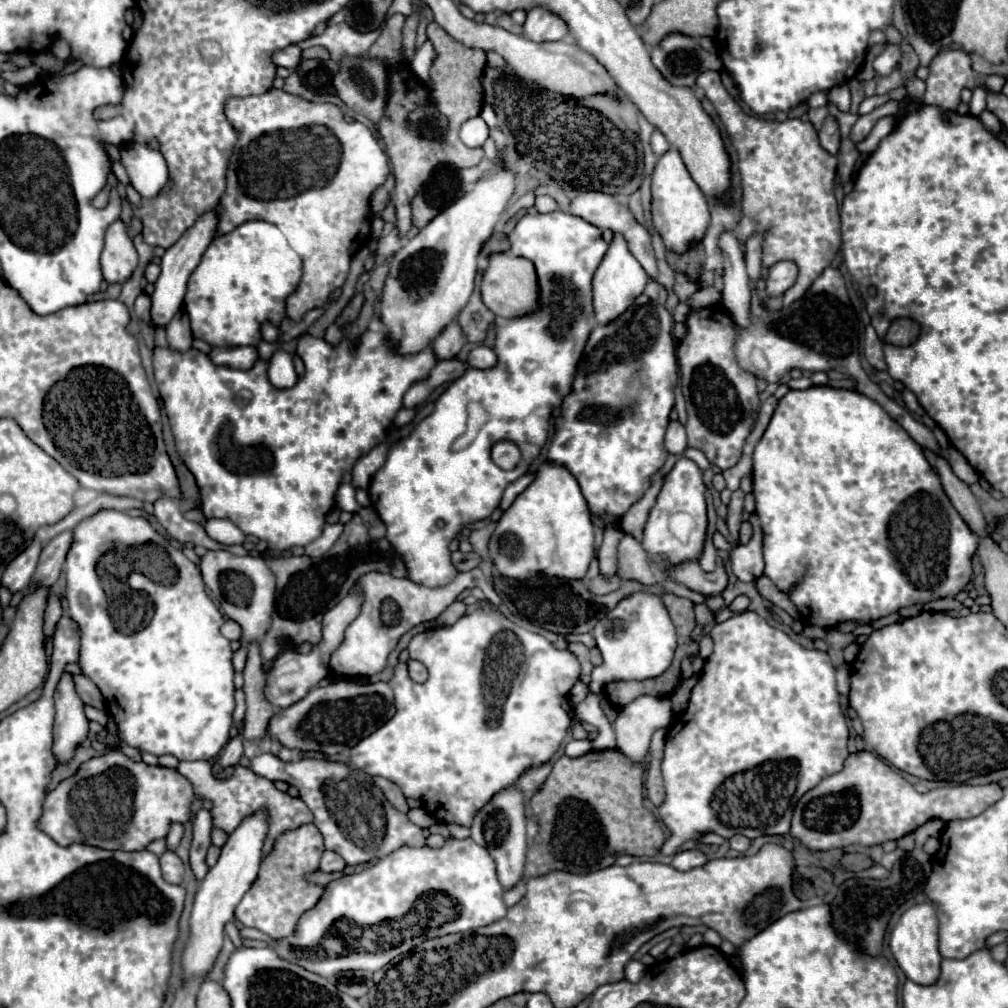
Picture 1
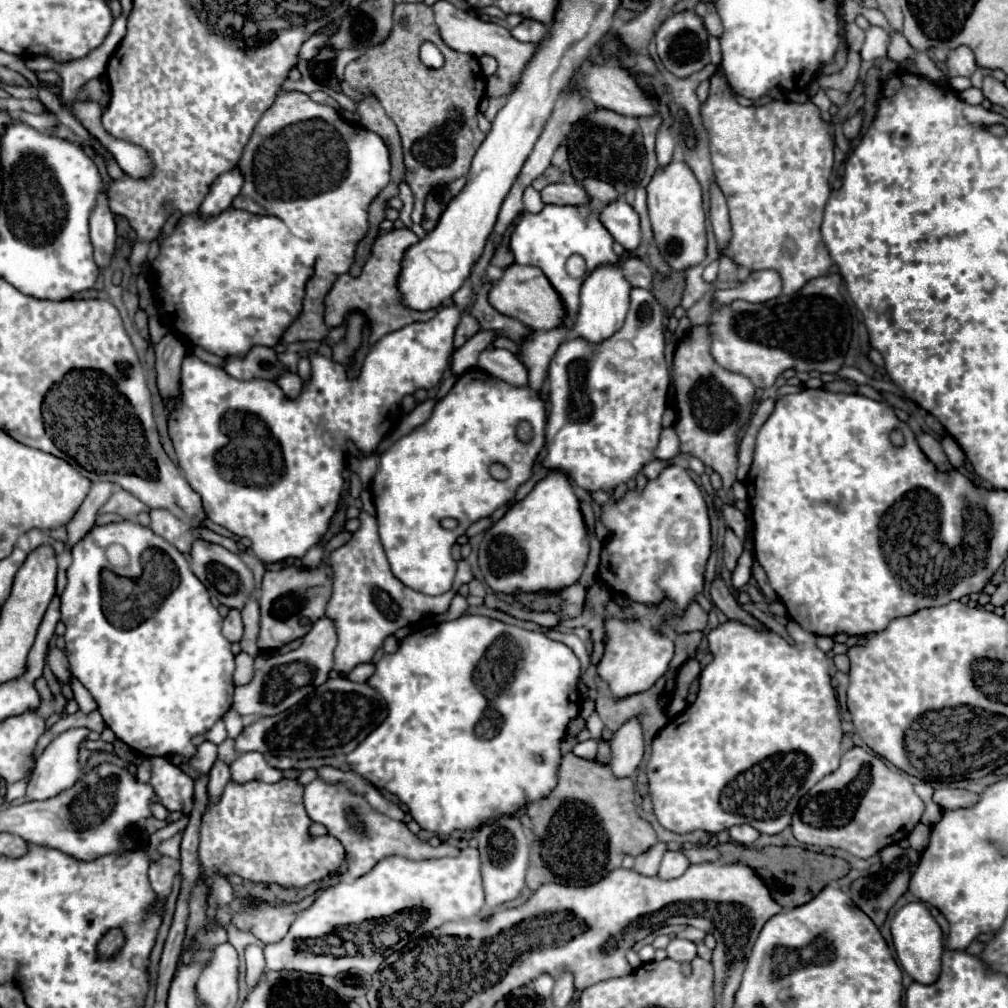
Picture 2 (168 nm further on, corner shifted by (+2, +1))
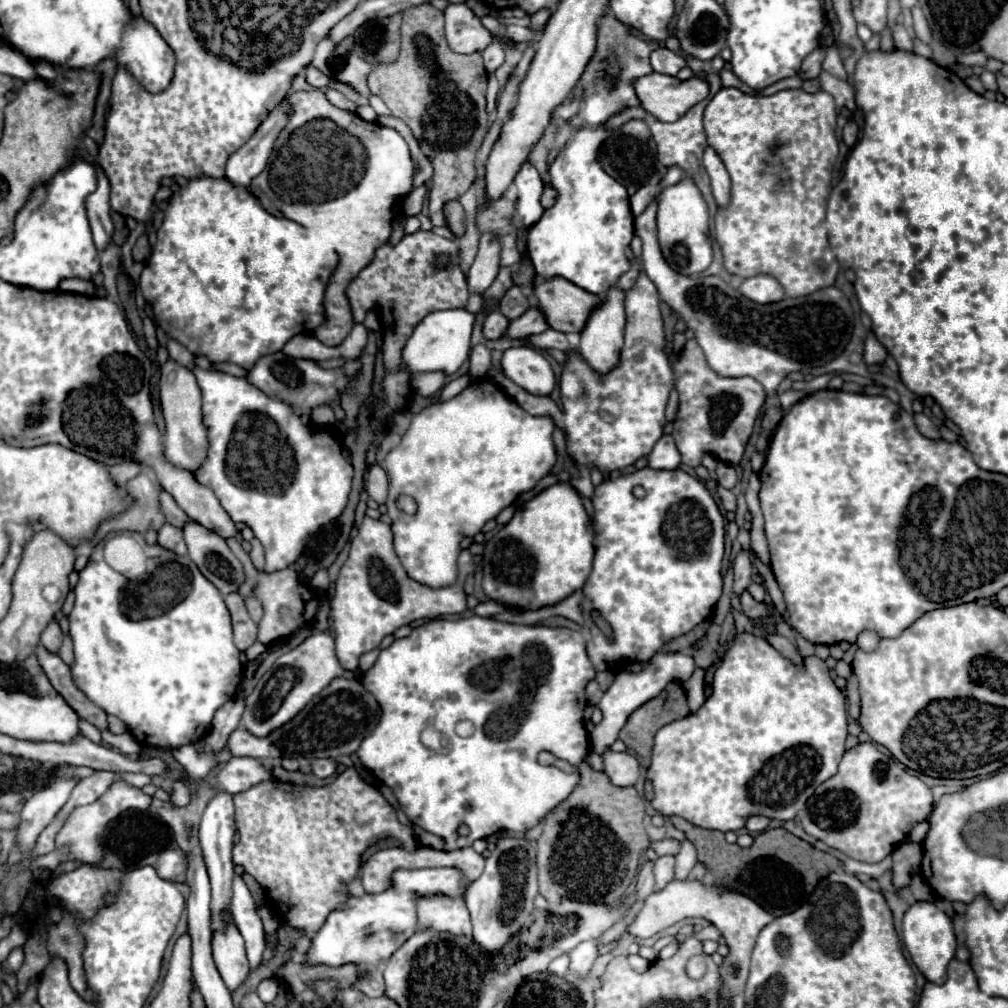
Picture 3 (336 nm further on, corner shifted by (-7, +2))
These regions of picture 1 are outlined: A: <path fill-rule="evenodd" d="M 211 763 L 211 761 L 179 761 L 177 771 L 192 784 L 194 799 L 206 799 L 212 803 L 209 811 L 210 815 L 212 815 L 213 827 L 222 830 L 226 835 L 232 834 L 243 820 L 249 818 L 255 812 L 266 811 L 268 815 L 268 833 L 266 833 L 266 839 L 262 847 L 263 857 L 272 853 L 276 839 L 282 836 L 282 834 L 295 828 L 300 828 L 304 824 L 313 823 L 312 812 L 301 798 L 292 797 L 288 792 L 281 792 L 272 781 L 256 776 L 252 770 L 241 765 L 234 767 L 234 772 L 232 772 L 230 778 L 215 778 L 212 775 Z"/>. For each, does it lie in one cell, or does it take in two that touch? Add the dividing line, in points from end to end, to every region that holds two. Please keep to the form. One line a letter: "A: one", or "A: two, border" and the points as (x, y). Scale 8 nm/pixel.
A: one

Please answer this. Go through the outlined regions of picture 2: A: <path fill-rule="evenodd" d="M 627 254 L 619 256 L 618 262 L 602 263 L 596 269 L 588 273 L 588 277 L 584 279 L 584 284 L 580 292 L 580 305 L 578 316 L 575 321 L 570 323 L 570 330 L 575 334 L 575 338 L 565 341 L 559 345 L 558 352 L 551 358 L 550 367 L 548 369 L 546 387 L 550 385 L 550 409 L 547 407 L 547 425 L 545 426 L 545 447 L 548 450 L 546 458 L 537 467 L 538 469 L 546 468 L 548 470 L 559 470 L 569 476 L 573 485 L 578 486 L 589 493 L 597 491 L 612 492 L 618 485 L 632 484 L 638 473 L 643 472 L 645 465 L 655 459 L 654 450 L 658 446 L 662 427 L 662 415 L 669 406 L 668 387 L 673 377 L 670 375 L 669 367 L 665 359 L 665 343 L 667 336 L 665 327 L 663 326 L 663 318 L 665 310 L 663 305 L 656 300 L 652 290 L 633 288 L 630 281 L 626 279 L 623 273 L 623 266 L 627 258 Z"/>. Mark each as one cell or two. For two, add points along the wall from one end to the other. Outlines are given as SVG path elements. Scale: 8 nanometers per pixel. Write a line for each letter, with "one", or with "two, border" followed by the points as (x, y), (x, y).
A: two, border (632, 287), (629, 292), (629, 307), (619, 329), (598, 342), (575, 336)

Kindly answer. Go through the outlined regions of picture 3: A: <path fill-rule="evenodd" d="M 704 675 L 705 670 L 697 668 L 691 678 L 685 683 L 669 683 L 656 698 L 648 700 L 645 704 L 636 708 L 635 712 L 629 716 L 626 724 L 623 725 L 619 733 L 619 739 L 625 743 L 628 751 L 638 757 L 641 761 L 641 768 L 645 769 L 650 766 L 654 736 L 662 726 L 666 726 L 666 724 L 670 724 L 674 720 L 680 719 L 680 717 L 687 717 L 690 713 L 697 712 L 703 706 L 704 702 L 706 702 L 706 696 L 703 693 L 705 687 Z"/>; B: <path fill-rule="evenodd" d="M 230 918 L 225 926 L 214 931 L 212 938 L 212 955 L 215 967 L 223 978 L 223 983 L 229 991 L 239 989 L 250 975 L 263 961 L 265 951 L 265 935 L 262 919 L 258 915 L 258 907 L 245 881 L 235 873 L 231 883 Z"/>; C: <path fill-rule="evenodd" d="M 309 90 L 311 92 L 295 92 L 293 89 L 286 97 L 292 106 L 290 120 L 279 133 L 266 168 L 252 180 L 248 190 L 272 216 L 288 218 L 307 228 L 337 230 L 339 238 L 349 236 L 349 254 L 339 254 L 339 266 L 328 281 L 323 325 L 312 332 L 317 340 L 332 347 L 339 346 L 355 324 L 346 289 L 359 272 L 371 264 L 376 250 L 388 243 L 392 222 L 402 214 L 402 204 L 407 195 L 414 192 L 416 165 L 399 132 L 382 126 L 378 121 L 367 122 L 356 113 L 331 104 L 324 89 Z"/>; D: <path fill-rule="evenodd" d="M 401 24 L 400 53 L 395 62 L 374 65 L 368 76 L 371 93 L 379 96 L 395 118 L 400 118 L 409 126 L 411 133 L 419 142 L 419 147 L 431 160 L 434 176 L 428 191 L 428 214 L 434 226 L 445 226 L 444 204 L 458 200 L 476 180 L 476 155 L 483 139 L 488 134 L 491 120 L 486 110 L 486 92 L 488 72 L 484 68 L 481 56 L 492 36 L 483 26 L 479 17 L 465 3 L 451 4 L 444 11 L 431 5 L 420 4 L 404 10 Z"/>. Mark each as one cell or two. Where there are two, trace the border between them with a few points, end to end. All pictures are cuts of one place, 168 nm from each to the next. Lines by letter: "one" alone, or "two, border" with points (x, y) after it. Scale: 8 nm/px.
A: two, border (682, 683), (685, 698), (690, 712)
B: two, border (230, 917), (243, 939), (245, 955), (250, 970)
C: one
D: two, border (444, 11), (443, 32), (446, 43), (458, 53), (470, 54), (473, 51), (479, 53)

